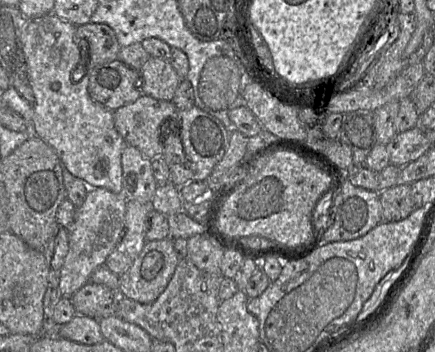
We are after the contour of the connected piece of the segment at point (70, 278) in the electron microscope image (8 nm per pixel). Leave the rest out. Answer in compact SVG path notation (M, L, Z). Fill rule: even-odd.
M89 188L83 204L76 208L74 222L67 228L69 249L60 269L59 290L62 297L71 298L89 282L93 271L105 264L107 257L123 237L127 199L106 188Z

